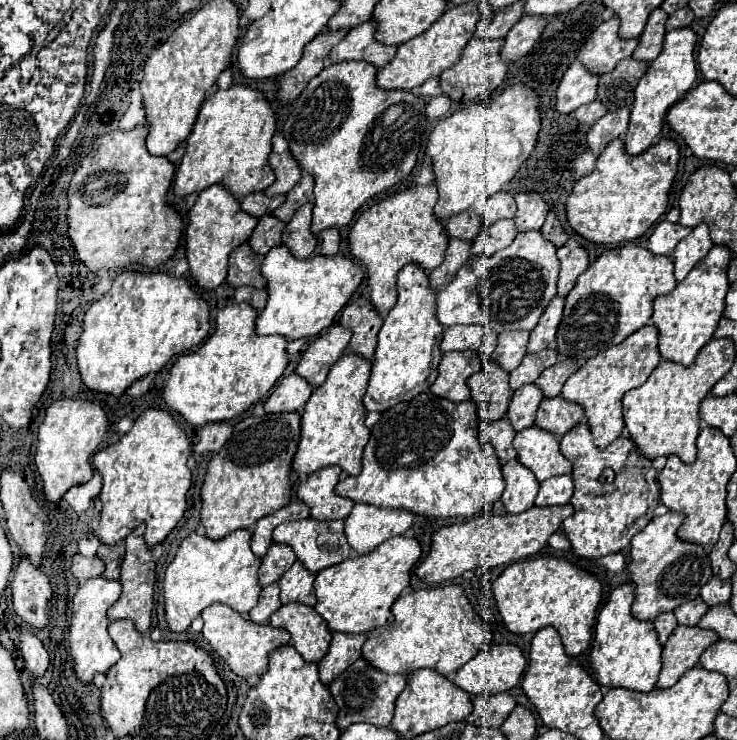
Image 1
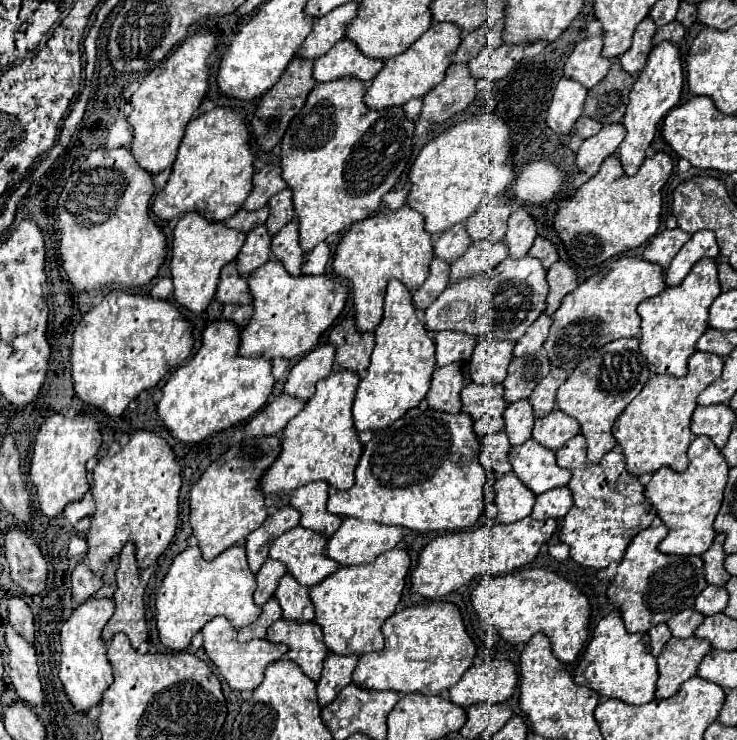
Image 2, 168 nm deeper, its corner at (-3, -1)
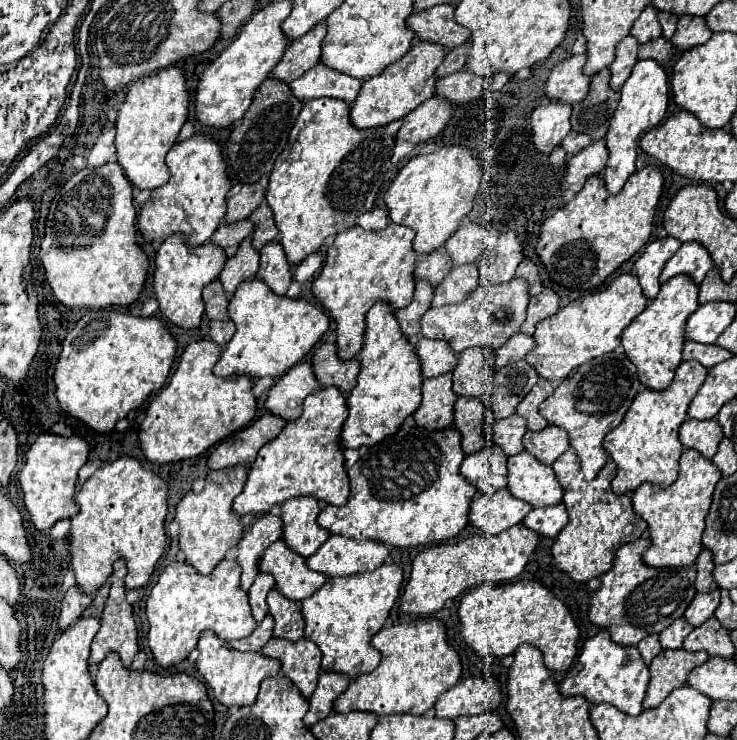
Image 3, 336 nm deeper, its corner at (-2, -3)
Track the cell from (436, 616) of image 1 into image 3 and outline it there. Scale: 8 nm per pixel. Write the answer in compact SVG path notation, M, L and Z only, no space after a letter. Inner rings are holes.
M413 620L393 624L377 632L371 644L381 652L379 666L355 678L349 688L333 704L335 712L373 712L377 716L389 714L413 714L421 716L429 712L439 694L457 684L461 676L461 662L457 652L447 644L445 626L437 620Z

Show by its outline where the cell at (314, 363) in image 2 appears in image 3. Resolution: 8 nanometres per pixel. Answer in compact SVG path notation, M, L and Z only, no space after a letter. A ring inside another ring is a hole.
M301 362L275 382L275 386L267 394L265 408L287 422L295 420L303 412L303 400L307 398L307 394L315 392L317 386L319 384L311 364Z

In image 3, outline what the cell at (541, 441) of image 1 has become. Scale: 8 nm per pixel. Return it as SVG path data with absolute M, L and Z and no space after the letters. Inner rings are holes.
M519 452L507 460L509 468L509 492L529 502L533 508L559 504L563 490L551 466L541 464L533 454Z

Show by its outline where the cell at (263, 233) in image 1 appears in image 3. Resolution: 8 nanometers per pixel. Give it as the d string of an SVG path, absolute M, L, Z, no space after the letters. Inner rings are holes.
M245 238L239 244L237 254L225 262L225 266L219 274L223 290L227 294L233 294L241 282L255 276L257 268L259 268L259 252L255 252L251 246L251 240Z

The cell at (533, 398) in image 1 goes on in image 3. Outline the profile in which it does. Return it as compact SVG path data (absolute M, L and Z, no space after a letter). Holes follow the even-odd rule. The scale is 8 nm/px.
M513 414L505 420L497 420L491 426L491 440L493 444L497 444L499 448L503 448L503 452L507 456L515 456L519 452L523 452L523 434L525 434L525 420L519 414Z

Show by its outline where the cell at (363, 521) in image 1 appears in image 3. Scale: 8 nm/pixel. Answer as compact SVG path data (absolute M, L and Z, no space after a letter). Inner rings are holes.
M329 536L323 548L307 558L307 566L327 576L353 576L361 572L373 572L385 562L387 556L389 548L385 544Z

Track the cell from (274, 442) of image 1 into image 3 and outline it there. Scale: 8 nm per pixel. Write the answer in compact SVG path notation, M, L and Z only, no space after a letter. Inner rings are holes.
M247 466L209 472L205 478L203 492L185 496L175 508L175 522L179 524L179 546L185 552L187 564L191 564L203 576L211 574L213 568L225 558L227 550L239 544L243 536L243 526L239 524L239 516L233 514L231 504L235 496L243 490L245 480Z

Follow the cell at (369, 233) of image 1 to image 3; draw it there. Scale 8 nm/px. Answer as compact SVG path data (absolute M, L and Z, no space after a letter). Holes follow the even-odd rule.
M389 224L379 232L365 232L355 226L335 236L311 292L337 324L337 354L341 360L351 360L359 354L369 306L385 300L393 310L399 310L411 302L415 290L413 266L417 262L417 254L411 246L413 238L415 234L411 228L397 224Z

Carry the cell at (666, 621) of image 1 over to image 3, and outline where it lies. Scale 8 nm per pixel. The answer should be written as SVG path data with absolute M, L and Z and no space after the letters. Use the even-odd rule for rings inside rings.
M651 634L651 636L643 638L643 640L637 644L637 648L639 648L645 664L649 664L649 662L663 650L661 644L659 644L659 636L657 636L657 634Z

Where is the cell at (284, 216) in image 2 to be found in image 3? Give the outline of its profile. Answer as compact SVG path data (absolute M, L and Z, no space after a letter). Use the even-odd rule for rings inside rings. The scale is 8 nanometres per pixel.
M265 202L249 216L249 220L255 224L255 230L251 234L251 244L253 244L253 248L257 252L265 244L269 244L269 242L279 238L279 230L277 230L277 226L273 222L273 214L271 214L271 210L269 210L269 206Z

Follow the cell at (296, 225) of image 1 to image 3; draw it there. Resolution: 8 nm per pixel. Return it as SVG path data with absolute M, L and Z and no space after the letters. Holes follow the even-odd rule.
M269 242L261 248L261 264L257 270L257 278L263 280L277 296L283 296L287 292L291 284L291 272L279 242Z

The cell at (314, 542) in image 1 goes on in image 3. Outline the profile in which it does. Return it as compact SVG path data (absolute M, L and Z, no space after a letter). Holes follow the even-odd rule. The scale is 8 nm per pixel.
M283 540L273 542L259 560L259 572L275 578L275 588L289 600L309 598L325 584L325 576L307 568L305 558L285 546Z

